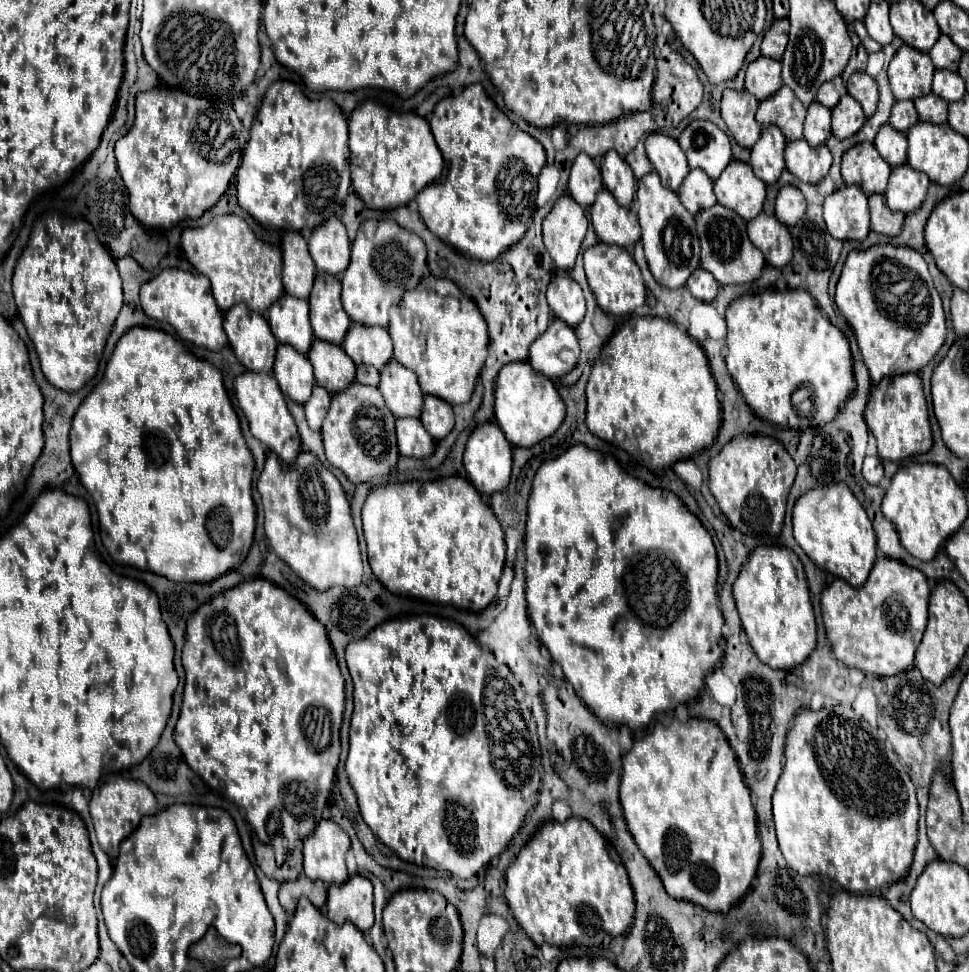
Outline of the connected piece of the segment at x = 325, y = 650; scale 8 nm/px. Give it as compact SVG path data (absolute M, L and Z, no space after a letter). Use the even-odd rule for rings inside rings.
M253 578L253 580L243 580L237 586L217 594L209 602L197 608L197 612L187 620L187 634L185 634L185 648L183 648L183 668L185 668L185 692L183 692L183 706L181 706L181 716L177 720L175 728L175 742L179 744L183 758L187 760L187 766L199 774L211 788L219 790L225 794L231 802L241 806L245 810L245 816L249 824L255 828L257 838L263 844L269 844L275 848L279 864L283 862L283 856L291 852L295 842L299 838L307 838L315 826L321 820L321 812L327 804L333 780L335 780L335 770L339 762L339 728L343 720L343 708L345 708L345 682L337 666L335 652L331 648L331 642L327 640L327 632L315 616L311 616L309 608L299 602L295 596L279 588L277 584L265 580L265 578Z

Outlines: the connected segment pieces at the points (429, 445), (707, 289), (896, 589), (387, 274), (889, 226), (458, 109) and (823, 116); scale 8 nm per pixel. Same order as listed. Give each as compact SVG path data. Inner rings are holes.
M397 418L395 430L401 456L423 458L435 450L435 440L427 436L427 430L423 424L419 424L419 418Z
M697 268L689 280L687 280L687 288L691 290L691 294L697 298L697 300L703 300L703 302L709 302L717 296L719 292L719 284L717 280L703 268Z
M887 556L879 558L863 586L853 588L843 578L837 578L833 580L831 586L827 586L821 592L821 614L823 614L827 642L835 658L849 668L859 668L865 674L875 674L875 676L899 674L913 666L913 658L917 646L921 644L921 636L927 624L927 602L929 602L927 580L921 570L911 568L901 560L893 560Z
M365 220L351 248L351 262L343 274L343 308L353 322L389 326L389 308L407 288L415 288L425 274L425 244L395 220Z
M883 194L869 196L869 210L871 210L871 230L887 236L897 236L901 232L905 214L889 210Z
M475 84L467 86L459 96L441 98L429 124L445 158L445 172L435 184L429 184L417 194L421 218L443 242L475 260L491 262L525 234L525 224L535 210L537 176L545 166L545 150L531 134L515 126L485 94L485 90Z
M811 102L807 106L807 118L805 118L805 130L803 138L811 146L823 144L831 136L831 110L825 108L819 102Z

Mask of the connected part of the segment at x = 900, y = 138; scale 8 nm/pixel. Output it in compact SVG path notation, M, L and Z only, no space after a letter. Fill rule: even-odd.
M883 124L875 136L875 148L879 150L881 158L889 164L889 166L897 166L897 164L905 164L907 160L907 138L903 132L891 128L891 124Z

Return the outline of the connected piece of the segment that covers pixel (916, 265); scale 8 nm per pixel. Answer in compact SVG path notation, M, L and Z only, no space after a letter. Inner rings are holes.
M875 244L867 250L849 252L845 266L841 270L841 278L837 282L835 304L855 330L865 366L869 368L869 374L875 384L879 384L879 380L885 376L919 372L937 354L947 336L945 312L941 306L941 298L933 286L927 262L917 250L909 246Z

